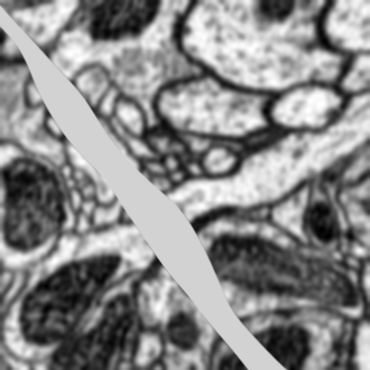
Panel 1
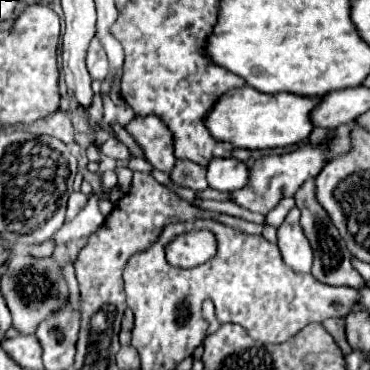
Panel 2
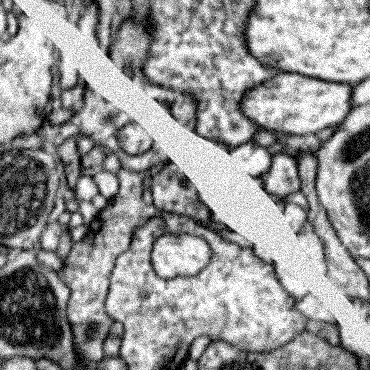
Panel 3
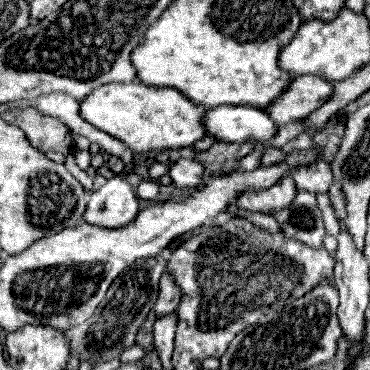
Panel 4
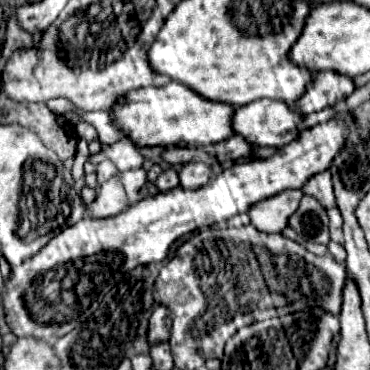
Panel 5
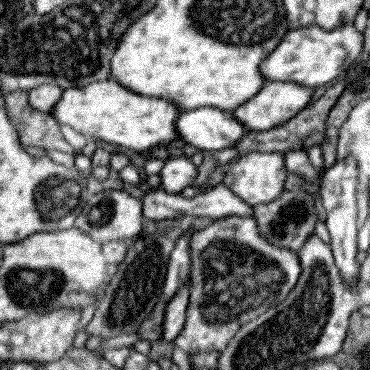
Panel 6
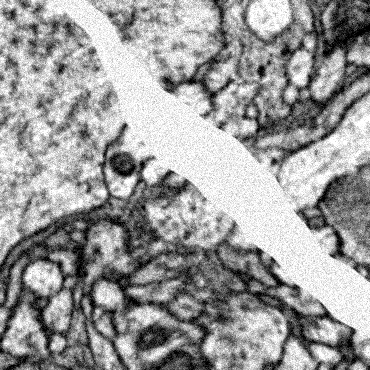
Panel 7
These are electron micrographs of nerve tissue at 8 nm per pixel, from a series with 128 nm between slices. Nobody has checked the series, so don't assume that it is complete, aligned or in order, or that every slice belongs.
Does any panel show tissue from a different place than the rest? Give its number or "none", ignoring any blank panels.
7

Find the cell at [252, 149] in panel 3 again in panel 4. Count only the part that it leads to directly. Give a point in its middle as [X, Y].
[186, 174]

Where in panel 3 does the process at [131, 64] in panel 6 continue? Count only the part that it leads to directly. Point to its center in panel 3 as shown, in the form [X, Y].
[314, 25]

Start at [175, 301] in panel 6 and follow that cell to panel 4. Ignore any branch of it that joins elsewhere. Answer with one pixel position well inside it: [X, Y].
[165, 327]

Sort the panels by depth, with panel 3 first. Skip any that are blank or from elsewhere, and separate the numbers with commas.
3, 2, 1, 5, 4, 6

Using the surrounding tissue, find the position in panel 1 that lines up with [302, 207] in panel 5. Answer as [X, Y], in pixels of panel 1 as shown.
[309, 201]

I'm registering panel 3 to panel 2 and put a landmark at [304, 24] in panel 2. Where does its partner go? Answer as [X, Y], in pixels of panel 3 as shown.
[312, 15]

